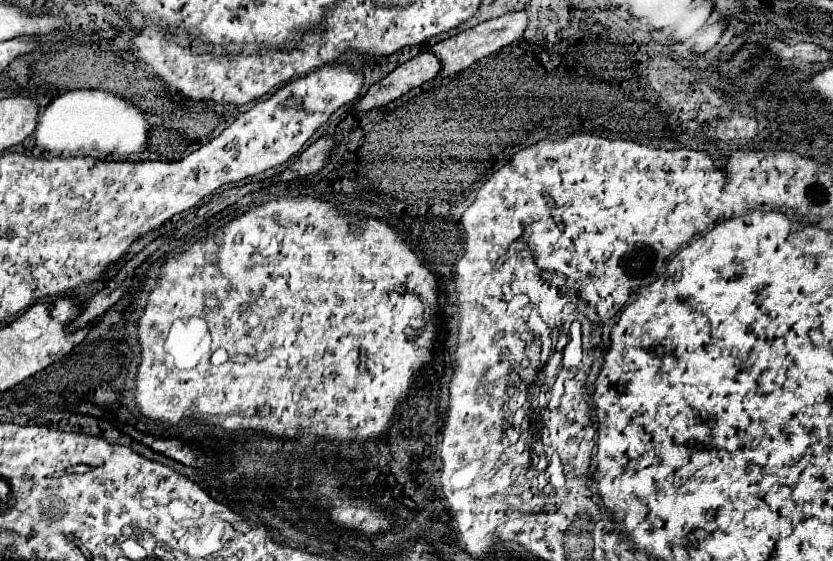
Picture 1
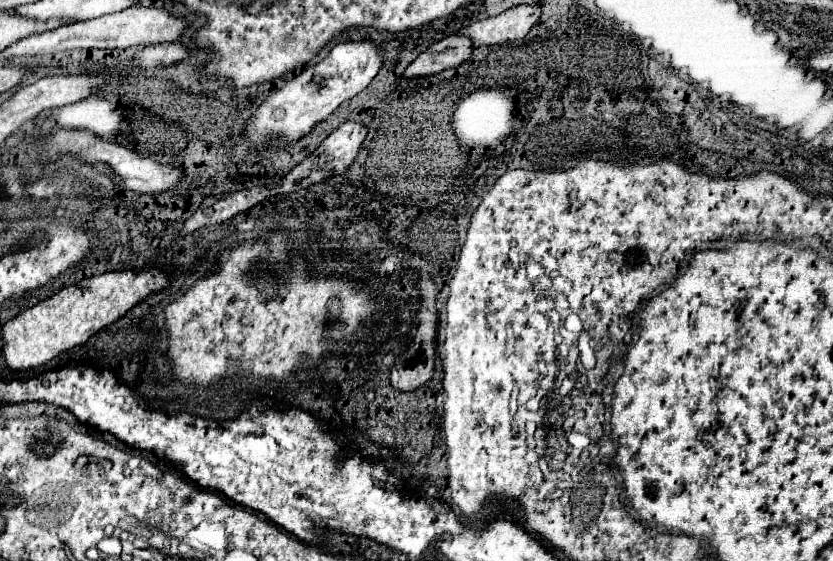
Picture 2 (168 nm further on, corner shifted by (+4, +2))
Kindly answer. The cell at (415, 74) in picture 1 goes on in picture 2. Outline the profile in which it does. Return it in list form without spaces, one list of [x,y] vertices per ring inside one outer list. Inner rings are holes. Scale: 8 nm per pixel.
[[[446,36],[444,40],[432,44],[426,52],[422,52],[416,60],[408,64],[402,78],[420,78],[432,76],[448,68],[460,66],[472,54],[470,40],[464,36]]]

